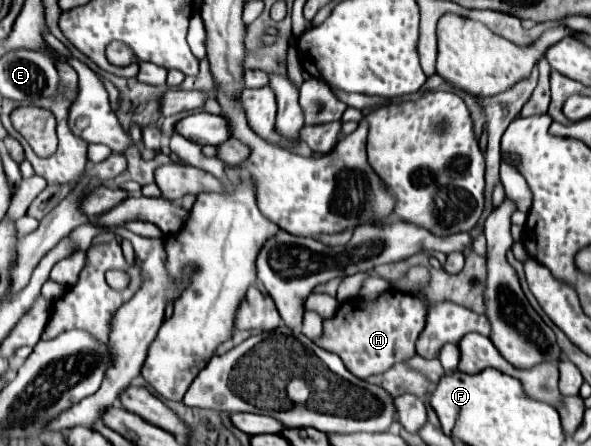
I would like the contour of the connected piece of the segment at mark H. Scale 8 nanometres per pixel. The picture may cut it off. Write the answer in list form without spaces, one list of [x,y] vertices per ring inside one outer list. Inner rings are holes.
[[[385,290],[379,298],[371,300],[371,304],[357,300],[355,310],[353,300],[343,302],[333,318],[323,320],[323,334],[313,342],[337,354],[351,374],[367,380],[369,376],[381,374],[397,362],[407,362],[415,356],[415,340],[425,326],[425,314],[425,304],[419,298],[399,290]]]

